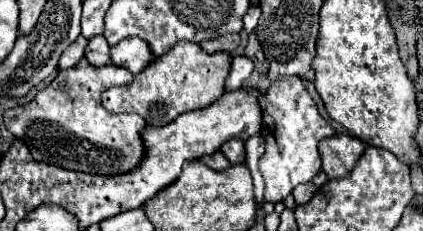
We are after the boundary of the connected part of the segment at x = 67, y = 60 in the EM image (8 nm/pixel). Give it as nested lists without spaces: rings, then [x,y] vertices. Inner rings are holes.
[[[79,35],[79,39],[77,39],[75,43],[71,43],[71,45],[65,49],[65,53],[61,55],[59,65],[57,65],[57,73],[61,73],[61,71],[67,69],[67,67],[73,67],[73,65],[83,57],[83,51],[85,51],[87,43],[89,43],[89,41],[87,41],[83,35]]]

